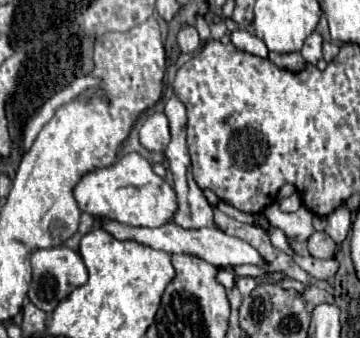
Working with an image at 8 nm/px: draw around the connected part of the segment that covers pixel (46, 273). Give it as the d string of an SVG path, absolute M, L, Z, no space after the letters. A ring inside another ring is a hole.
M68 246L36 250L32 254L32 274L34 274L34 280L30 284L28 298L34 306L38 306L44 312L52 312L62 298L66 298L74 288L82 286L88 280L88 270L86 270L80 254L70 250Z

